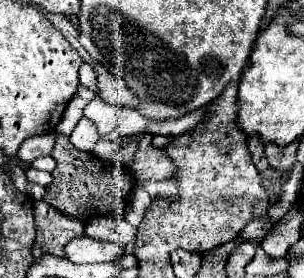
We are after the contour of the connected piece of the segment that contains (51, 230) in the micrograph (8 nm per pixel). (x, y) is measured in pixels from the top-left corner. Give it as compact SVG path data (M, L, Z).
M36 201L34 203L36 215L36 243L42 243L44 253L54 253L64 257L64 245L74 237L84 233L84 223L72 217L62 215L56 209L50 209L48 203Z

